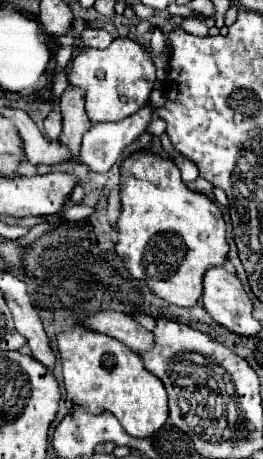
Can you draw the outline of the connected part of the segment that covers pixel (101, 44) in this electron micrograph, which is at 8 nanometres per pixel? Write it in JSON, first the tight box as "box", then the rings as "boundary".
{"box":[69,20,113,48],"boundary":[[[83,20],[73,22],[73,30],[69,36],[71,38],[79,36],[85,42],[85,46],[89,48],[107,48],[113,42],[113,34],[109,34],[107,30],[91,30],[85,26]]]}

